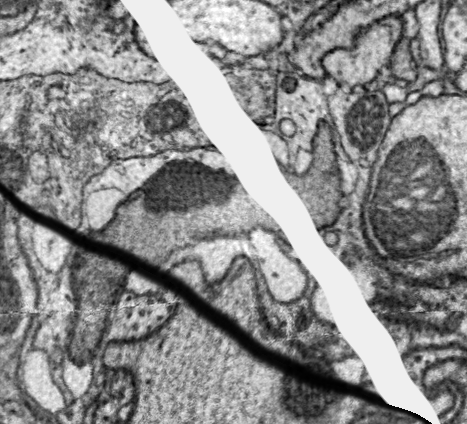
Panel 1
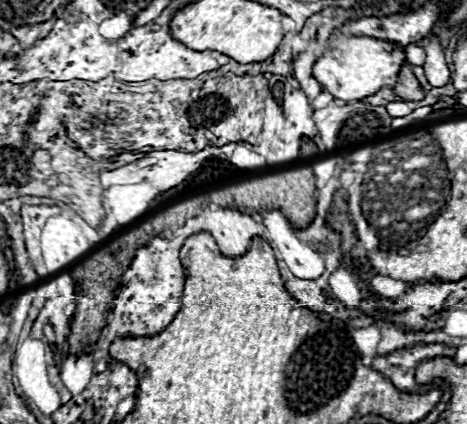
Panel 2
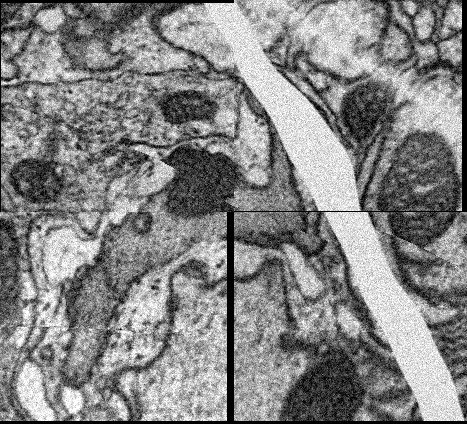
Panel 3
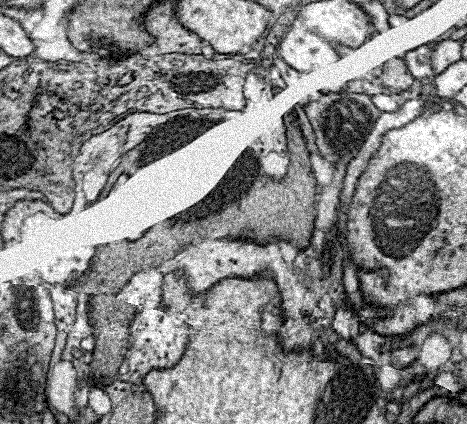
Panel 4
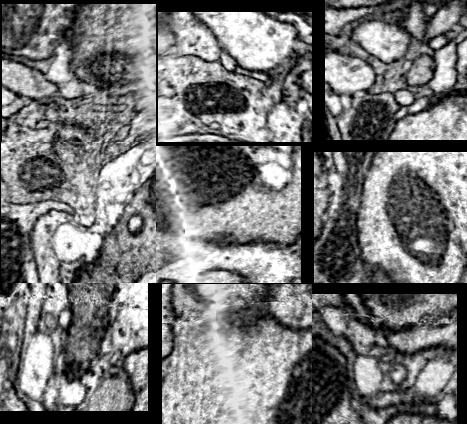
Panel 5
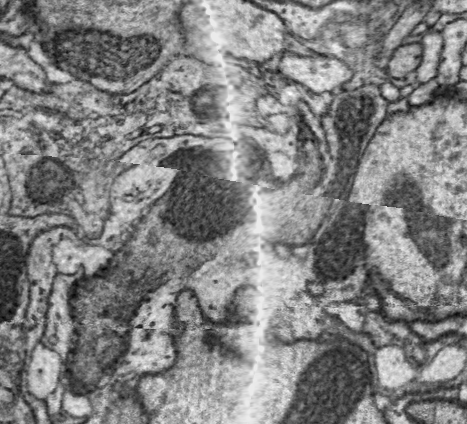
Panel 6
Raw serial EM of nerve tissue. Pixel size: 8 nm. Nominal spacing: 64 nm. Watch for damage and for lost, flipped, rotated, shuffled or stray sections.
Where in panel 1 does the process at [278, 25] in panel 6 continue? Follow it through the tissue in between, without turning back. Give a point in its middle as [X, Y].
[207, 12]

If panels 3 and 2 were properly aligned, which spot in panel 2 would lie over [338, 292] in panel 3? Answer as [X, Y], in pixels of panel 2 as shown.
[333, 271]

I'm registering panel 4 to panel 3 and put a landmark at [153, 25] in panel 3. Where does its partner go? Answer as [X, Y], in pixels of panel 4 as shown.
[162, 12]

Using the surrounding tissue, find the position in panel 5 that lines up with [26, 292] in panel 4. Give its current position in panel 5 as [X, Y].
[12, 264]

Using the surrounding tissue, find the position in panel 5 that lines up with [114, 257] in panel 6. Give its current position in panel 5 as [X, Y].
[106, 246]

